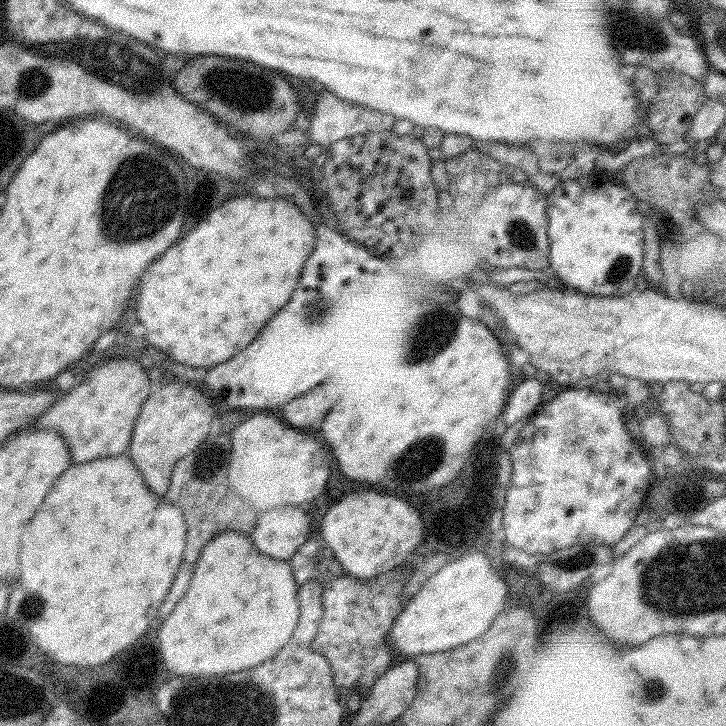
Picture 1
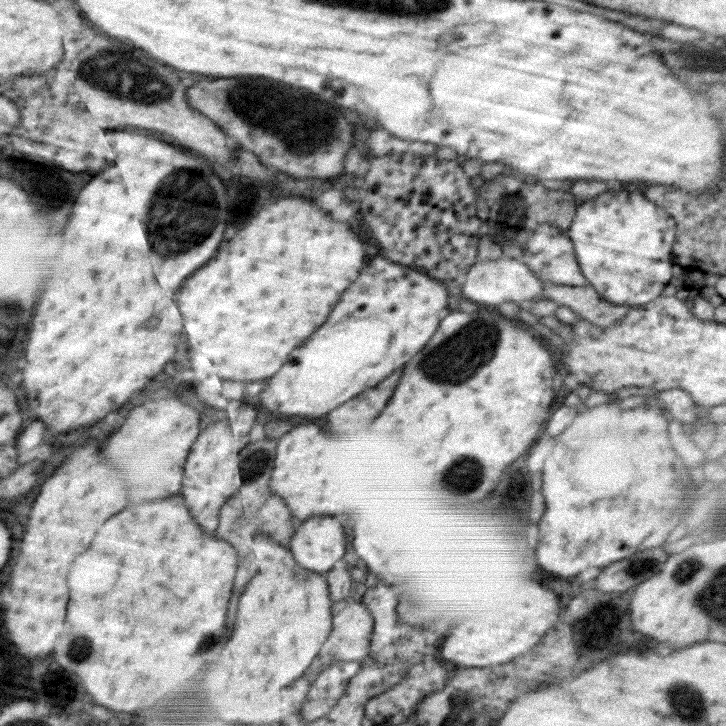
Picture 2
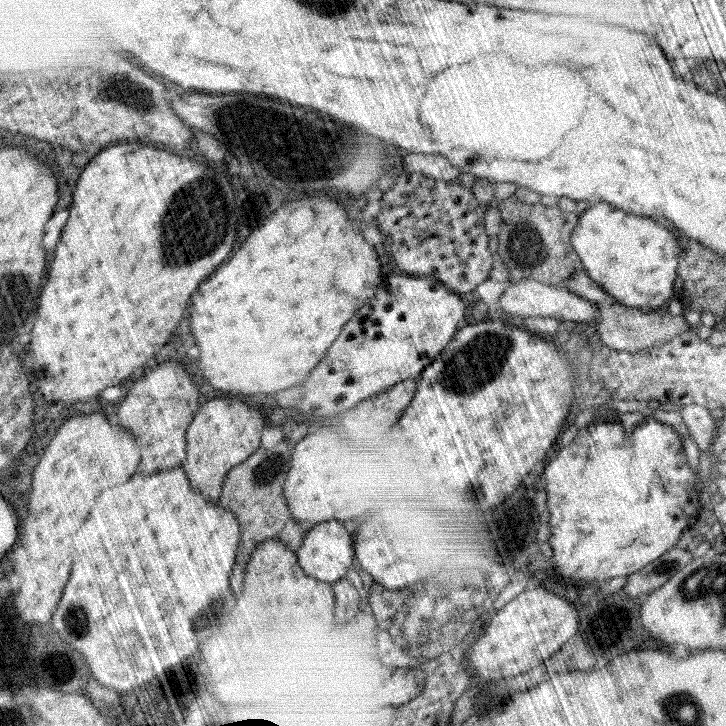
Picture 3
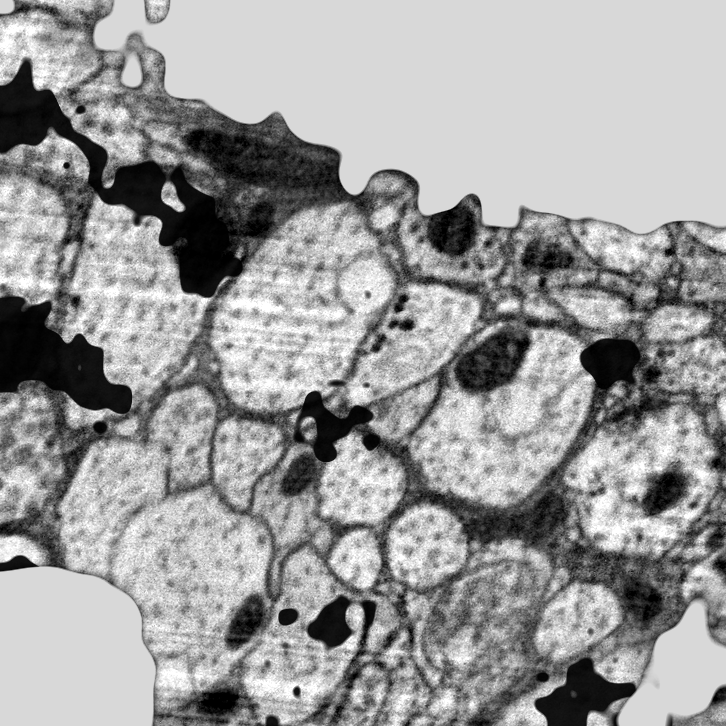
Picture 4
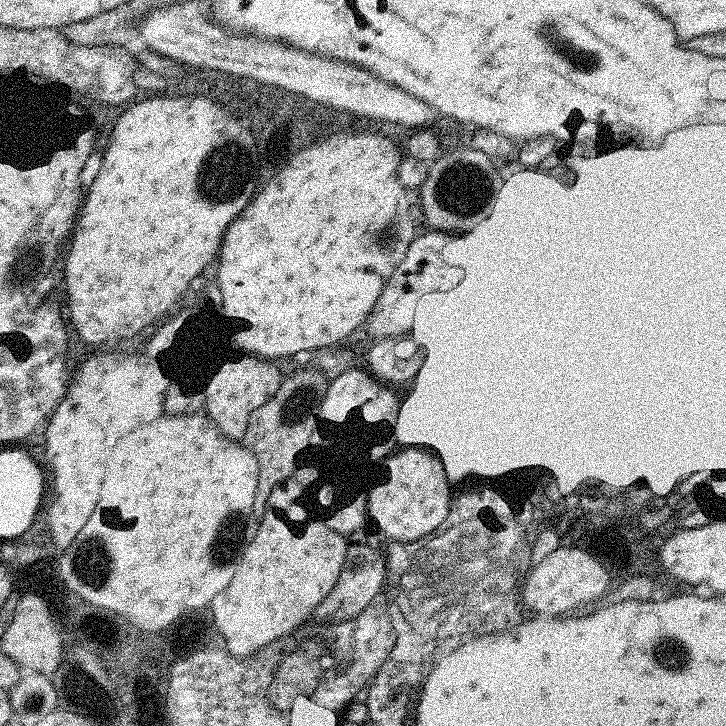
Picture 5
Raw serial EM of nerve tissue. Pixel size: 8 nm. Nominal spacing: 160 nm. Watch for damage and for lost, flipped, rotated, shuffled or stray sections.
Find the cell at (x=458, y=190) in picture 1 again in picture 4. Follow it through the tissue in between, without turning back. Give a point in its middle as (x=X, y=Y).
(x=545, y=256)

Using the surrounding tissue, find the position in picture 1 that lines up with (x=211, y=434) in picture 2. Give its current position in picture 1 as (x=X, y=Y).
(x=168, y=382)

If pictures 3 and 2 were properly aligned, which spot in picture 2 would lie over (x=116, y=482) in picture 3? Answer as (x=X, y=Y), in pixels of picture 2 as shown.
(x=121, y=498)

